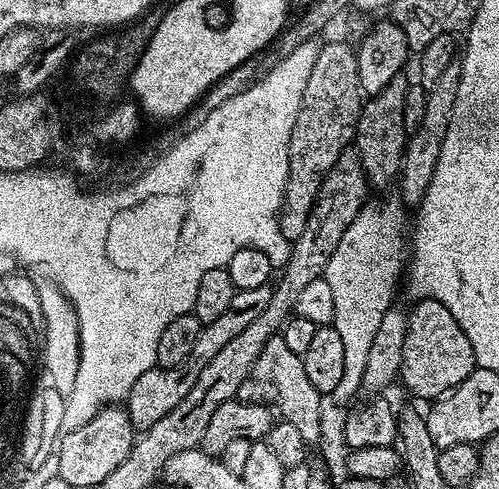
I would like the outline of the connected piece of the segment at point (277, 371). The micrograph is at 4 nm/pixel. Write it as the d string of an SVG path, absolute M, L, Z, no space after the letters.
M280 334L273 336L268 346L260 350L260 358L256 358L256 363L252 365L248 378L244 378L237 399L249 404L265 404L281 419L292 422L292 426L296 426L296 430L304 434L304 442L308 446L314 446L314 443L322 436L323 393L318 392L316 386L312 386L308 373L304 371L302 358L286 345Z

